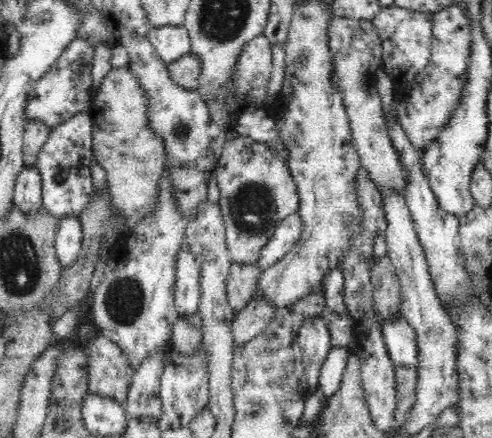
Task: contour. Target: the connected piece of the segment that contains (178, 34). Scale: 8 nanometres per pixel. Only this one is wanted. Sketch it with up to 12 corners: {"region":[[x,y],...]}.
{"region":[[184,25],[152,27],[147,38],[167,64],[191,50]]}

